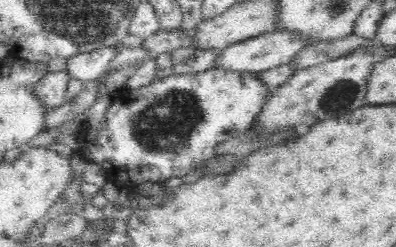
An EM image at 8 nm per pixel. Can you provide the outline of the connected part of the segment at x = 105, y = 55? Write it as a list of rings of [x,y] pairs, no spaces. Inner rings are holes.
[[[115,47],[95,49],[89,53],[77,53],[64,61],[63,69],[69,77],[78,79],[82,84],[97,80],[104,72],[111,59],[115,57]]]

